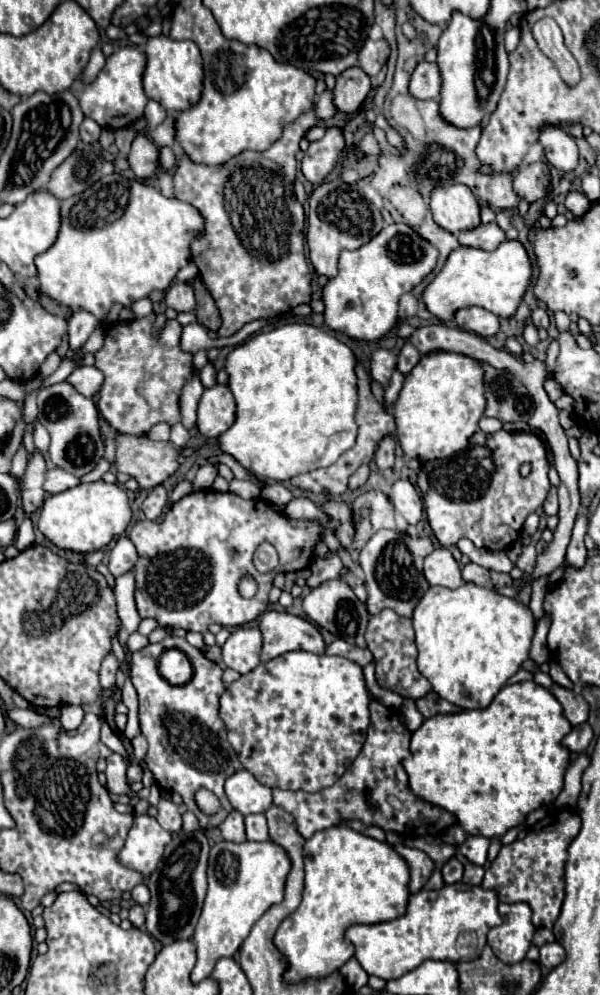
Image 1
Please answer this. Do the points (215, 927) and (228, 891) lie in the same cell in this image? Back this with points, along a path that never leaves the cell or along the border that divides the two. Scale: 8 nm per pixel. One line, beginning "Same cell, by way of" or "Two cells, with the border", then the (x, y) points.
Same cell, by way of (218, 909)

